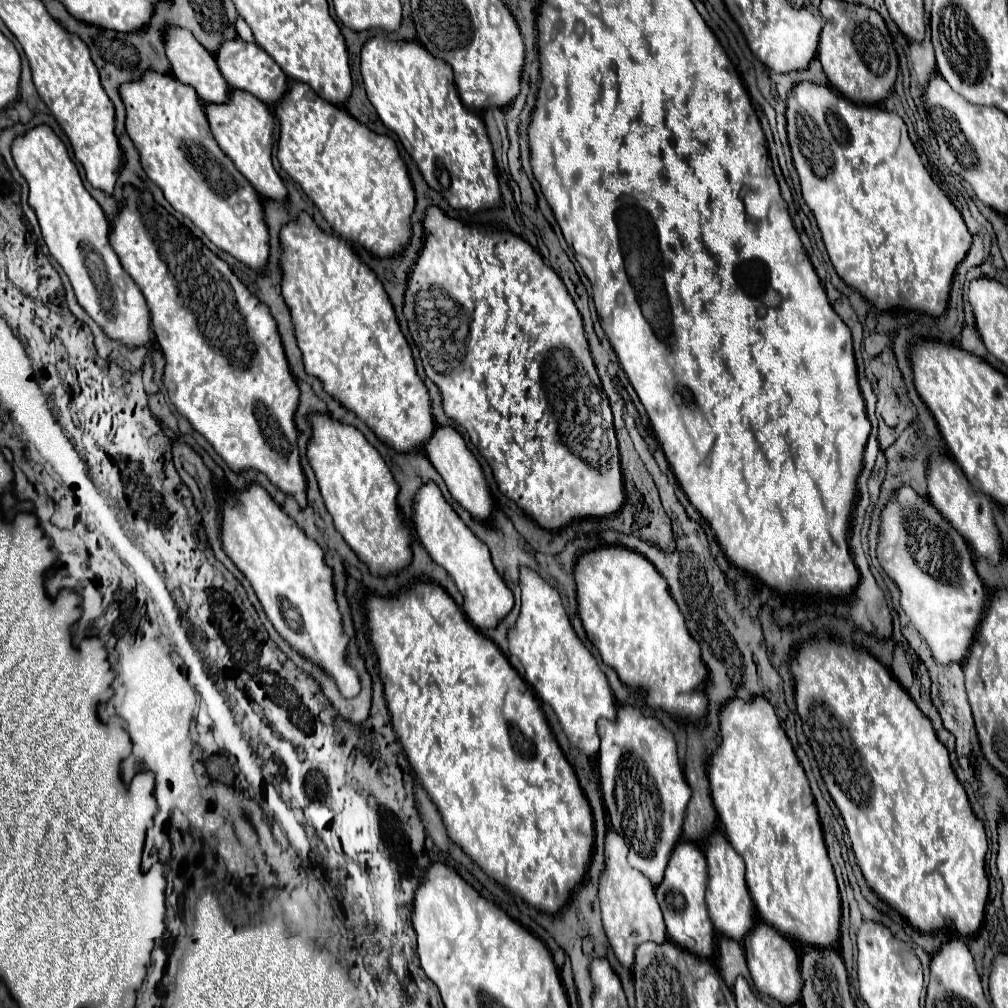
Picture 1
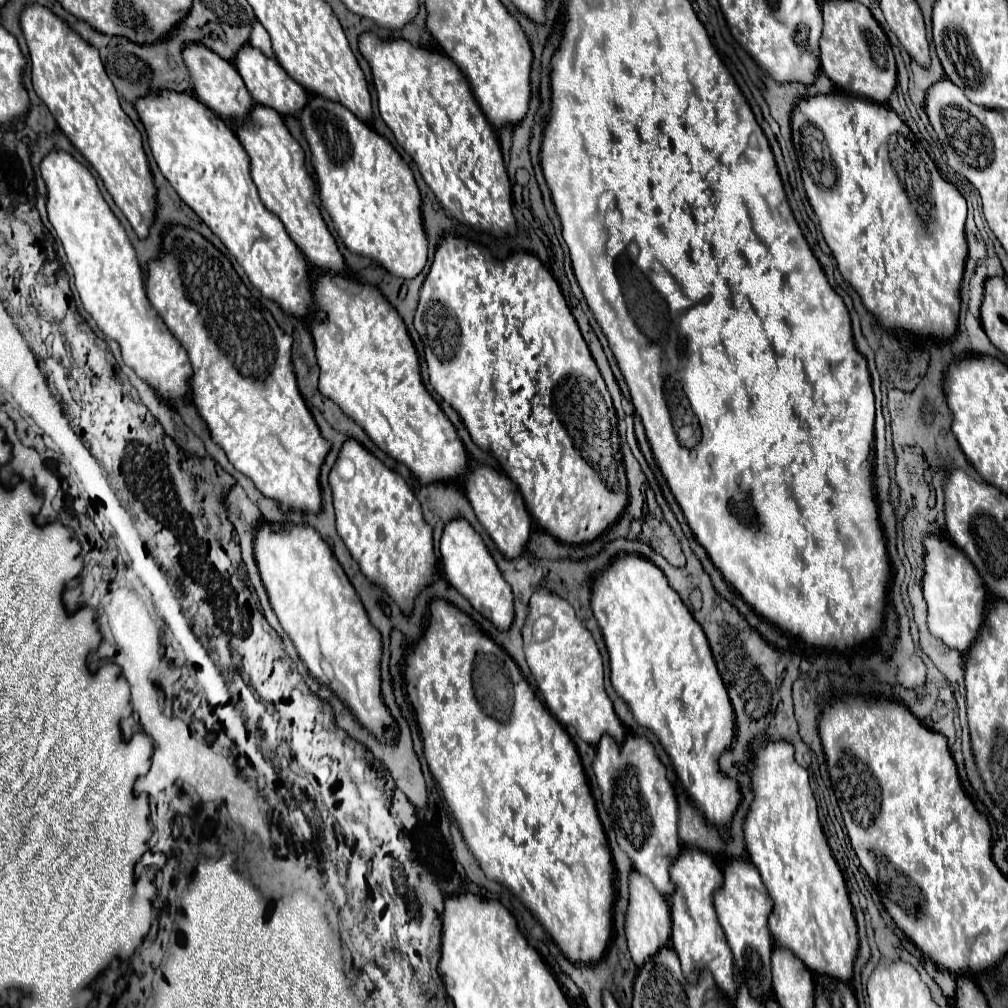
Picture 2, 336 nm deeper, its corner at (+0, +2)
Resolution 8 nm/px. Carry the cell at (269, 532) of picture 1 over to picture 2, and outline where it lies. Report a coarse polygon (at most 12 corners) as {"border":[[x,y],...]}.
{"border":[[262,524],[254,556],[310,674],[374,738],[398,724],[382,636],[310,526]]}

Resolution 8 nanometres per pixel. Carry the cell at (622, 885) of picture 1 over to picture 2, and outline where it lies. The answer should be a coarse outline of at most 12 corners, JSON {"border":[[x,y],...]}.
{"border":[[630,874],[626,938],[642,966],[670,942],[670,906]]}

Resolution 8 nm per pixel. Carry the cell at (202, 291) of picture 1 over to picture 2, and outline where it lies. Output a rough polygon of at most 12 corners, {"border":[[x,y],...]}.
{"border":[[198,232],[146,294],[212,440],[282,510],[320,512],[330,442],[292,336]]}

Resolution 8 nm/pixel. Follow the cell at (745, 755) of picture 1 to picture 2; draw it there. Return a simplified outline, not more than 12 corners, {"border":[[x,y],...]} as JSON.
{"border":[[754,752],[746,850],[770,932],[848,982],[860,948],[808,772]]}

